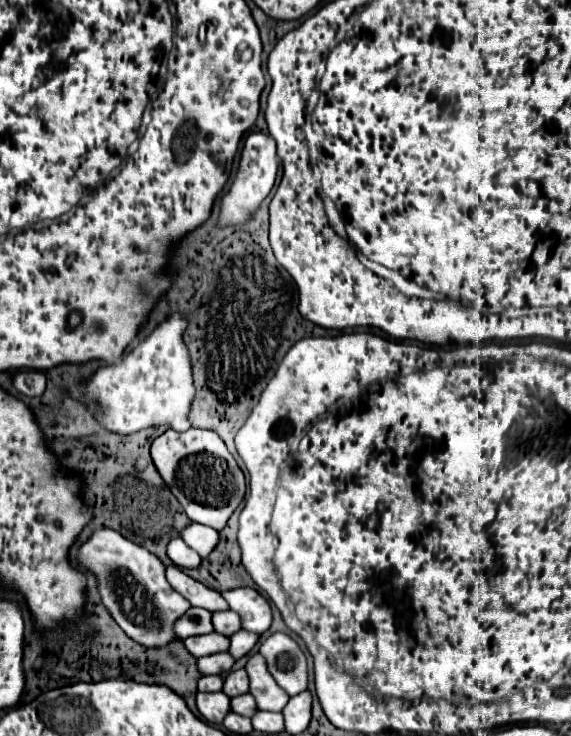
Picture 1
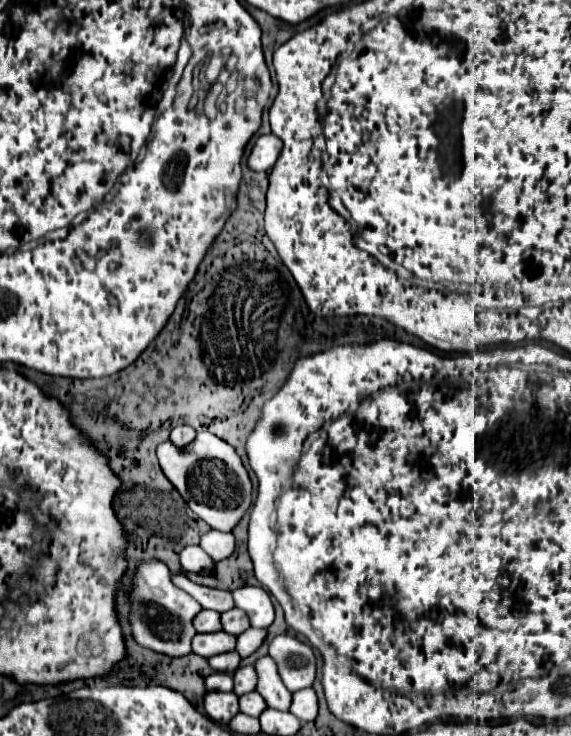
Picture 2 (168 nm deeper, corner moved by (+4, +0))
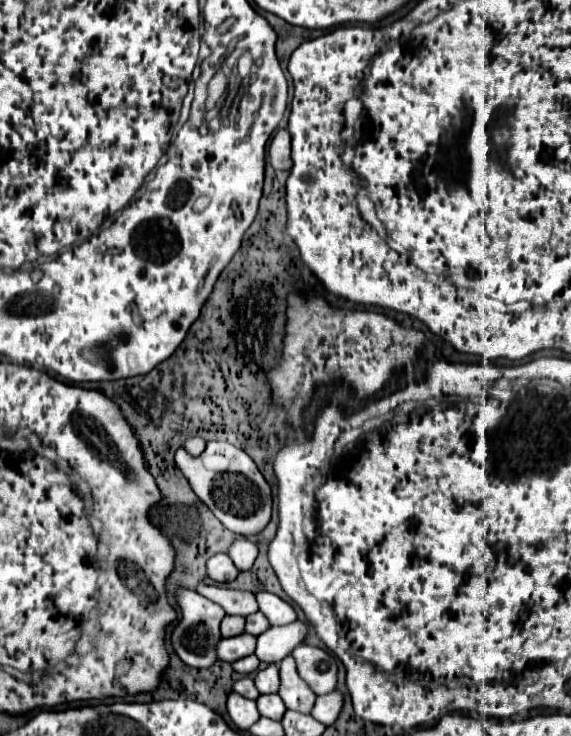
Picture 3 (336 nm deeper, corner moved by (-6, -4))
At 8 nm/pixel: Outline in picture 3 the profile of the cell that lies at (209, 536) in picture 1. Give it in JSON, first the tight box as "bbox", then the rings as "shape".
{"bbox":[228,539,258,571],"shape":[[[238,539],[228,549],[228,557],[234,561],[234,565],[240,571],[250,569],[254,559],[256,559],[256,555],[258,555],[258,547],[254,543],[250,543],[248,539]]]}

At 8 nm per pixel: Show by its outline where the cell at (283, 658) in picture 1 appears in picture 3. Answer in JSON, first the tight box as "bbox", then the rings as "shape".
{"bbox":[292,643,338,695],"shape":[[[302,643],[292,651],[292,657],[296,659],[298,675],[316,695],[334,691],[338,667],[328,651]]]}

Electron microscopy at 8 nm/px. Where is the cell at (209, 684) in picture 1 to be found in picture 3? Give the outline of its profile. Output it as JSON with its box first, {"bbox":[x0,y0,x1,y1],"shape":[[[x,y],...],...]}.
{"bbox":[232,677,258,699],"shape":[[[242,677],[242,679],[238,679],[234,685],[232,685],[232,691],[236,691],[236,693],[240,693],[242,697],[246,697],[246,699],[258,699],[258,689],[254,687],[254,681],[252,681],[252,677]]]}

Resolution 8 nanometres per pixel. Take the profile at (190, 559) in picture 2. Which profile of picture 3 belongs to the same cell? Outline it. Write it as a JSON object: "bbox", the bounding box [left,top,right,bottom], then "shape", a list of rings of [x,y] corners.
{"bbox":[206,553,238,583],"shape":[[[218,553],[206,561],[206,573],[210,579],[214,579],[218,583],[228,583],[228,581],[236,579],[238,569],[226,553]]]}

